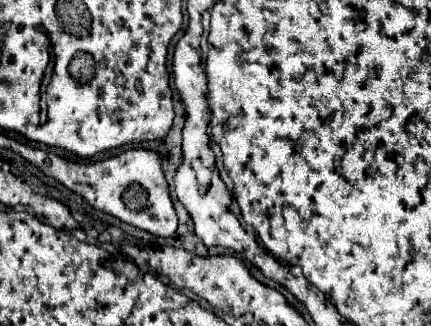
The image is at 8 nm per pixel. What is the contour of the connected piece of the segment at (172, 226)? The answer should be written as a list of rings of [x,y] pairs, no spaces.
[[[146,148],[126,150],[118,156],[94,164],[70,162],[52,154],[52,178],[64,184],[74,194],[82,196],[92,208],[102,210],[126,224],[142,228],[154,236],[172,236],[178,226],[176,210],[170,200],[168,182],[160,168],[160,156]]]

